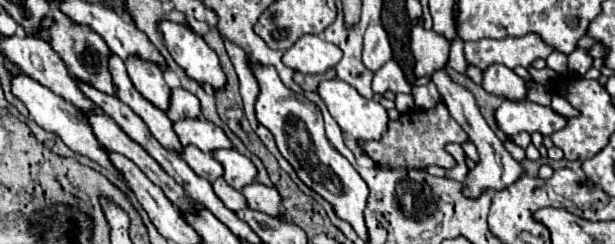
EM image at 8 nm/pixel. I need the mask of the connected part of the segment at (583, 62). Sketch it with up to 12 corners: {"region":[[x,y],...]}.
{"region":[[585,49],[569,55],[569,73],[583,77],[591,67]]}

